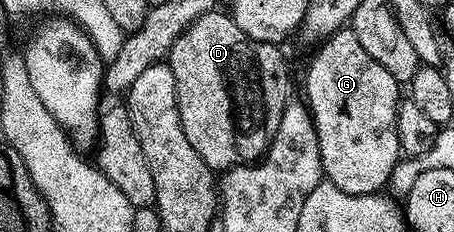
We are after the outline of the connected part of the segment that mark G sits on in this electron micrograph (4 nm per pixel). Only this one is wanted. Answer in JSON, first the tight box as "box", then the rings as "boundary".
{"box":[303,27,402,195],"boundary":[[[345,27],[331,33],[323,41],[319,42],[316,54],[308,61],[308,70],[304,73],[304,94],[303,100],[308,106],[309,113],[312,114],[312,122],[314,123],[314,131],[317,135],[318,147],[322,159],[322,167],[324,168],[324,177],[330,183],[334,183],[334,187],[338,187],[342,191],[346,191],[350,195],[366,195],[367,193],[378,193],[392,180],[392,172],[396,166],[396,162],[401,160],[400,140],[396,131],[396,112],[402,100],[401,82],[394,79],[394,75],[390,75],[390,71],[386,71],[386,67],[382,67],[382,63],[378,63],[378,59],[370,59],[370,55],[366,55],[366,50],[362,48],[362,43],[358,43],[358,35],[354,35],[351,28]]]}

